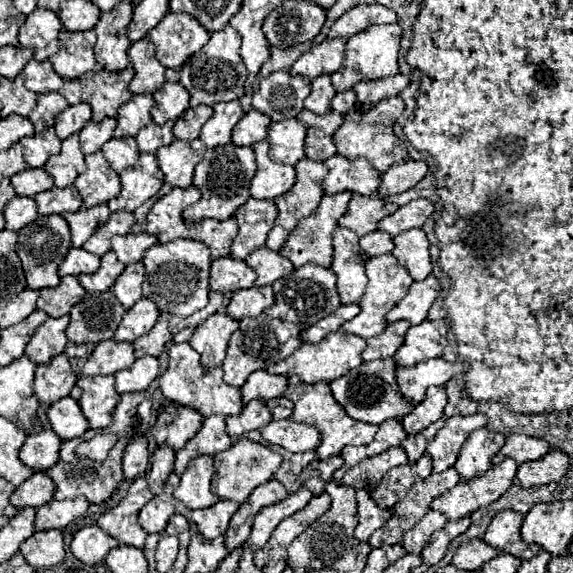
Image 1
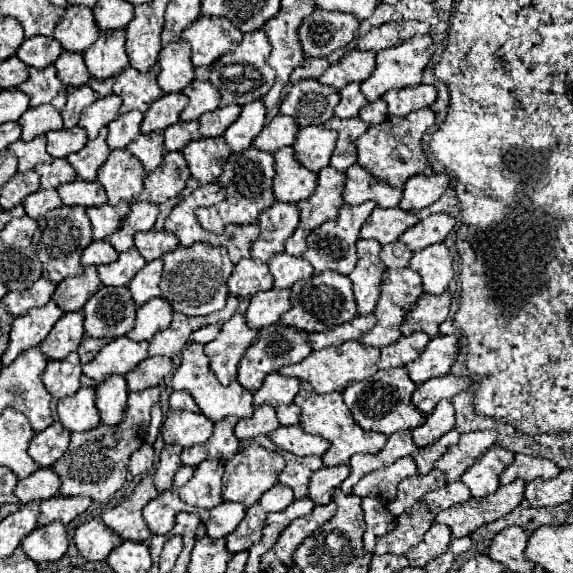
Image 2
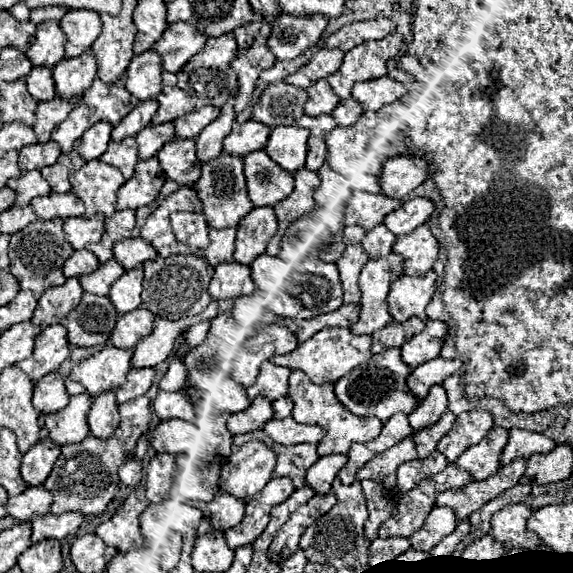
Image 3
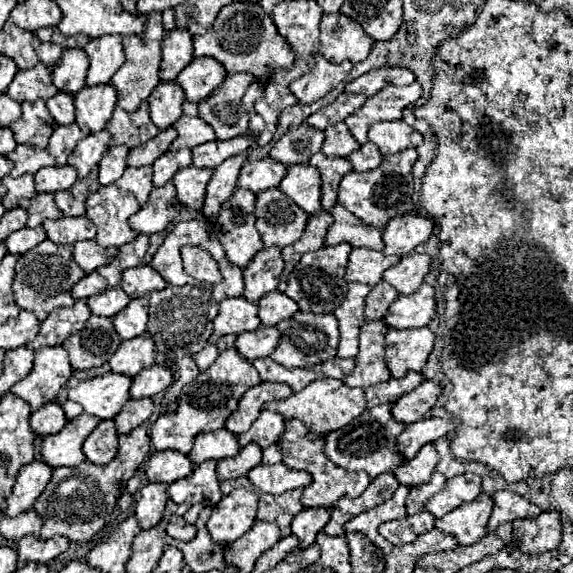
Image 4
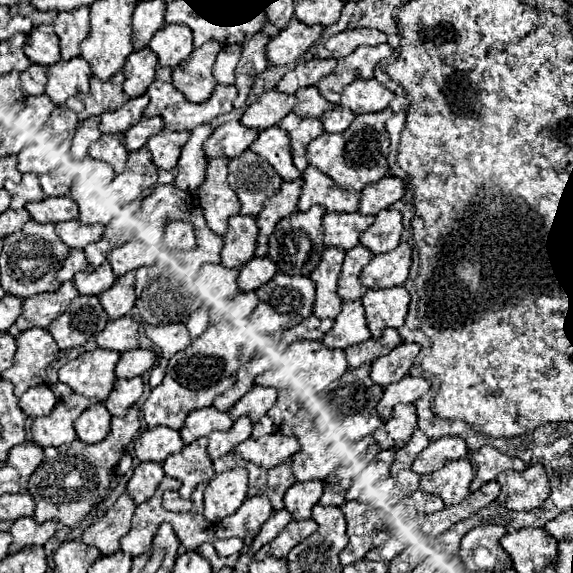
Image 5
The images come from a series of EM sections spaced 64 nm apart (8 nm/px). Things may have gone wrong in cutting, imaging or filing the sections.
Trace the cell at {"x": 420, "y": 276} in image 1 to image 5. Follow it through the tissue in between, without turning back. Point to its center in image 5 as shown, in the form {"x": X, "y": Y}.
{"x": 389, "y": 270}

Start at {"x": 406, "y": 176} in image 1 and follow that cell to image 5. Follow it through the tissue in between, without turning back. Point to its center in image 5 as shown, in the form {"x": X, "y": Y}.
{"x": 378, "y": 195}

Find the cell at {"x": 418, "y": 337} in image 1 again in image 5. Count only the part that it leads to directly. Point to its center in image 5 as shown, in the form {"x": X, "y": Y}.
{"x": 390, "y": 369}

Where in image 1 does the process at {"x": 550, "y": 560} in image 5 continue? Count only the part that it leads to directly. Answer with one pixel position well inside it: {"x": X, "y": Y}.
{"x": 552, "y": 525}

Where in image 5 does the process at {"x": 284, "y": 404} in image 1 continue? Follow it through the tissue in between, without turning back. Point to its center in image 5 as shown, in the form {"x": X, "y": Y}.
{"x": 265, "y": 426}

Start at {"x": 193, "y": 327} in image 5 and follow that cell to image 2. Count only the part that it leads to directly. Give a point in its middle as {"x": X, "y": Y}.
{"x": 209, "y": 333}

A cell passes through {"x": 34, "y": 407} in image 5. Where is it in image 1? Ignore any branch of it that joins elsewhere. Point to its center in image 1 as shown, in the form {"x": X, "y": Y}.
{"x": 55, "y": 380}

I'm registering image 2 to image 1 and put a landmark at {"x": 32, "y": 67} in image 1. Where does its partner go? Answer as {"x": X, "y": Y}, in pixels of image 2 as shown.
{"x": 63, "y": 58}

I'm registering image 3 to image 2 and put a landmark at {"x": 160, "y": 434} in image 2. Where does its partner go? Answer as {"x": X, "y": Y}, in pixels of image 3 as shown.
{"x": 151, "y": 441}

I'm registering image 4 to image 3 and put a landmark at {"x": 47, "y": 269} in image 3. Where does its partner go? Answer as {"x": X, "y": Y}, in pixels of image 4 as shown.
{"x": 55, "y": 289}

